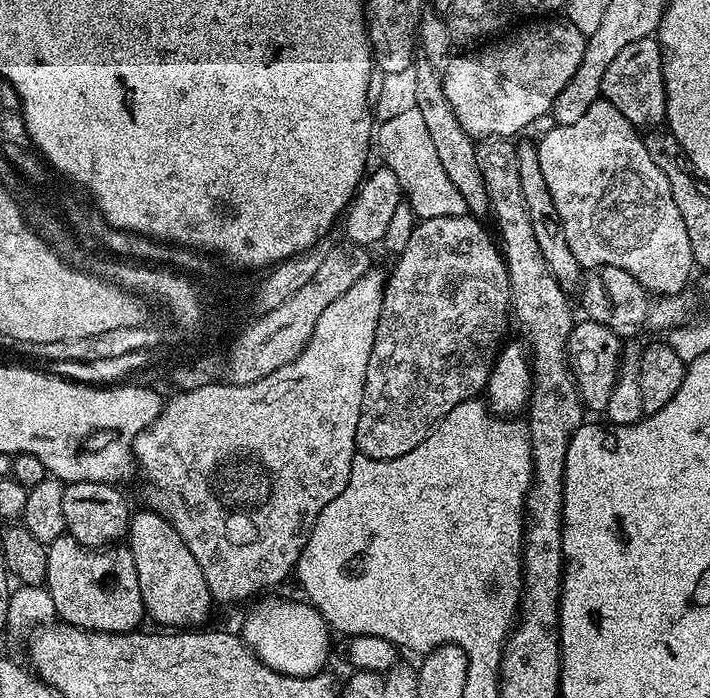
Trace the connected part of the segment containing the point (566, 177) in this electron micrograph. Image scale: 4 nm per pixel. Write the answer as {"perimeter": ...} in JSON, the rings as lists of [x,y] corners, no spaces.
{"perimeter":[[[603,98],[595,100],[578,122],[552,126],[538,140],[536,153],[538,166],[542,166],[542,178],[546,178],[546,190],[550,190],[550,198],[558,208],[562,230],[566,230],[566,242],[570,242],[570,250],[574,250],[574,258],[578,258],[580,265],[585,269],[598,266],[624,268],[656,298],[672,296],[689,287],[688,279],[694,273],[694,265],[686,222],[682,222],[682,214],[678,214],[666,174],[662,174],[654,158],[650,158],[637,125],[629,122],[618,106]]]}

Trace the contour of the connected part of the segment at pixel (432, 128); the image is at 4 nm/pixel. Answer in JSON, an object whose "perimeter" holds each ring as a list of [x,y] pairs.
{"perimeter":[[[417,51],[413,57],[413,71],[415,74],[414,98],[416,109],[425,120],[427,133],[434,142],[435,152],[439,161],[446,170],[447,177],[458,188],[459,193],[465,199],[465,206],[471,215],[484,218],[489,215],[488,195],[486,186],[482,182],[482,170],[478,170],[478,158],[476,157],[477,141],[462,130],[462,126],[450,108],[449,100],[445,97],[443,81],[439,78],[437,69],[429,64],[424,52]]]}

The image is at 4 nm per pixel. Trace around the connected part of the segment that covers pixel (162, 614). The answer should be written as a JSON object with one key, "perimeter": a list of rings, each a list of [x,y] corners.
{"perimeter":[[[156,512],[131,513],[126,533],[126,546],[132,551],[138,570],[138,586],[142,590],[147,619],[157,620],[168,630],[196,630],[208,620],[214,601],[206,586],[198,558],[190,554],[190,546],[182,542],[182,534]]]}

